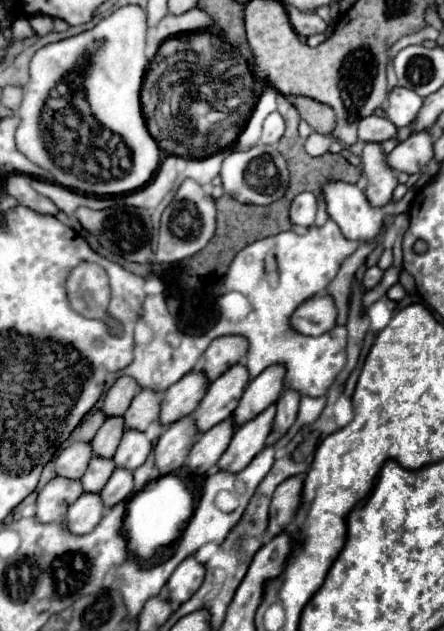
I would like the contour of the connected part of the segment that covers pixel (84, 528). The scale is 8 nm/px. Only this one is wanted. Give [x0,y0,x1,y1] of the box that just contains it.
[64,493,104,535]

